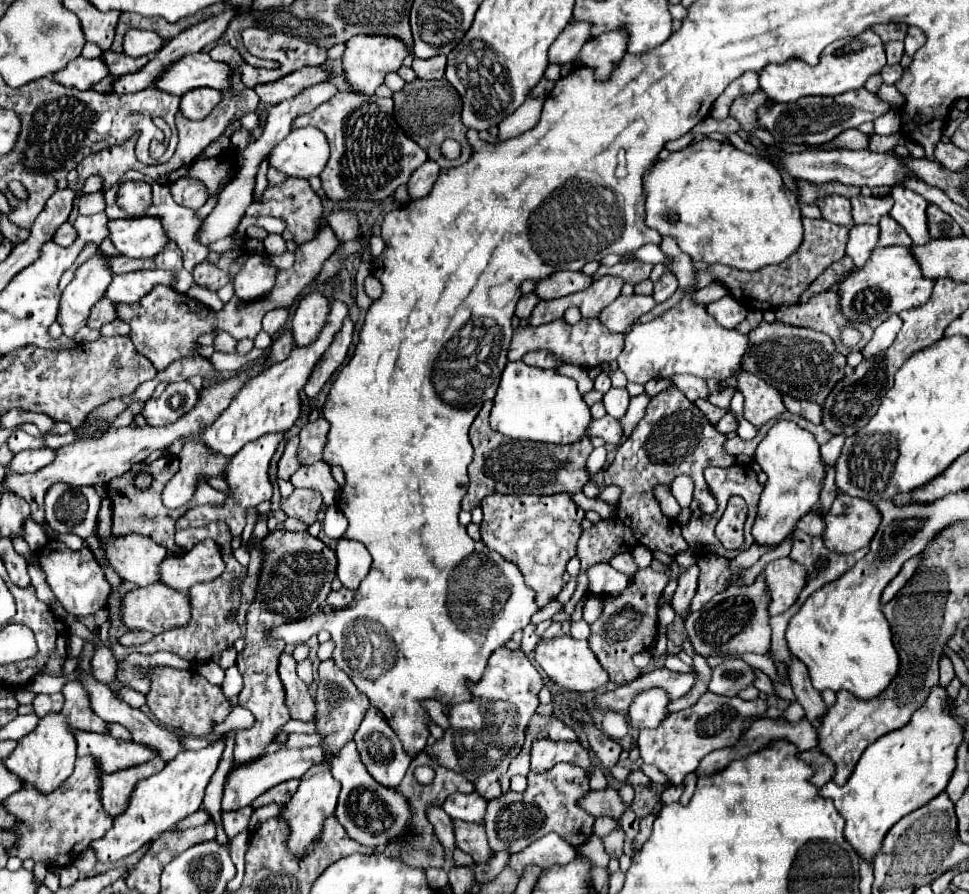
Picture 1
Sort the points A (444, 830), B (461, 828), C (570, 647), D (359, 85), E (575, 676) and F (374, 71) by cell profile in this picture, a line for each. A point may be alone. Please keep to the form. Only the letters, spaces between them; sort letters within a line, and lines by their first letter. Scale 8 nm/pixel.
A
B
C E
D F

